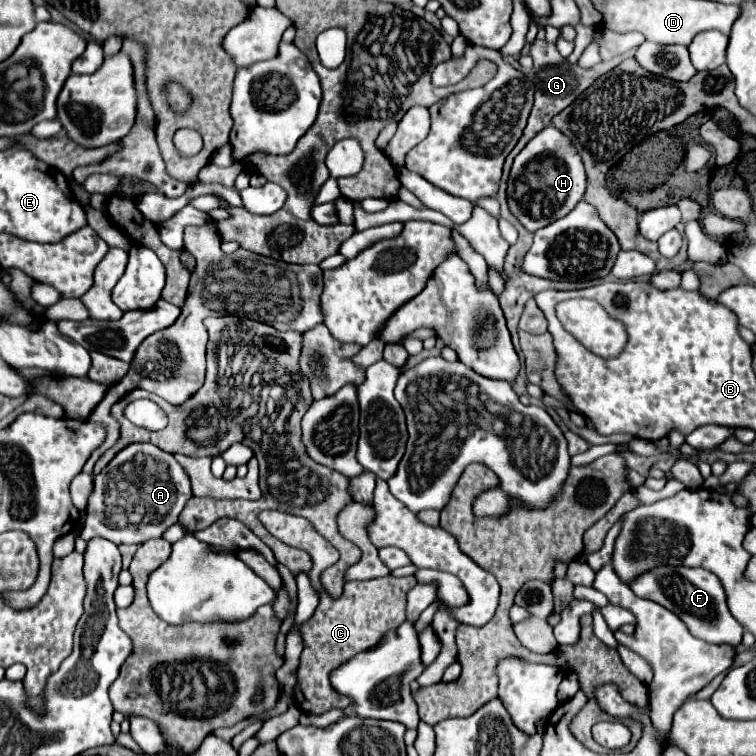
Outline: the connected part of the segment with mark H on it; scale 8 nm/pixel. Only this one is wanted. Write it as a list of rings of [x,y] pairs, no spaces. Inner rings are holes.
[[[554,125],[542,129],[514,159],[508,179],[510,211],[528,231],[538,231],[556,219],[566,217],[586,191],[586,173],[570,139]]]

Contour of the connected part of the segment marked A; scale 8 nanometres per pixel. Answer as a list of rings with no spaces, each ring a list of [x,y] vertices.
[[[132,443],[122,449],[104,469],[94,475],[94,493],[88,499],[82,539],[108,539],[116,545],[158,539],[178,521],[184,503],[192,497],[190,479],[174,455],[152,443]]]

